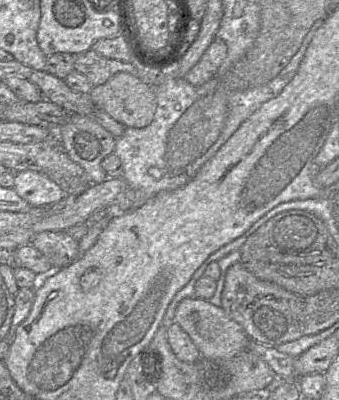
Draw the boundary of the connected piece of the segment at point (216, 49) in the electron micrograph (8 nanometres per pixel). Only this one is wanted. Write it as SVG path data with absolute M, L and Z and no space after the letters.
M215 38L199 62L186 74L186 81L194 86L200 86L206 83L216 74L226 56L226 43L221 39Z

